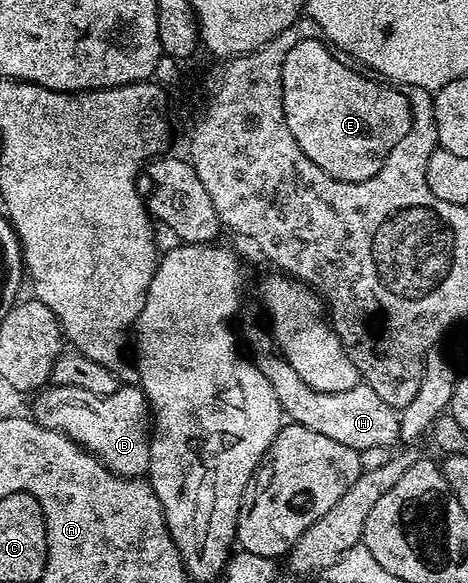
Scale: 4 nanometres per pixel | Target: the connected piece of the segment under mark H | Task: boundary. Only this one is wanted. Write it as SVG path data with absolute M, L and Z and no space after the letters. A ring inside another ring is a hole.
M248 304L242 305L237 315L237 330L251 348L254 363L260 373L271 383L275 396L279 399L282 413L296 424L303 424L316 433L335 438L345 446L357 451L371 446L394 447L400 434L400 413L398 409L384 402L383 398L371 390L364 382L355 387L344 388L337 392L316 391L311 385L303 382L295 368L287 362L276 345L270 329L259 326L257 310Z

